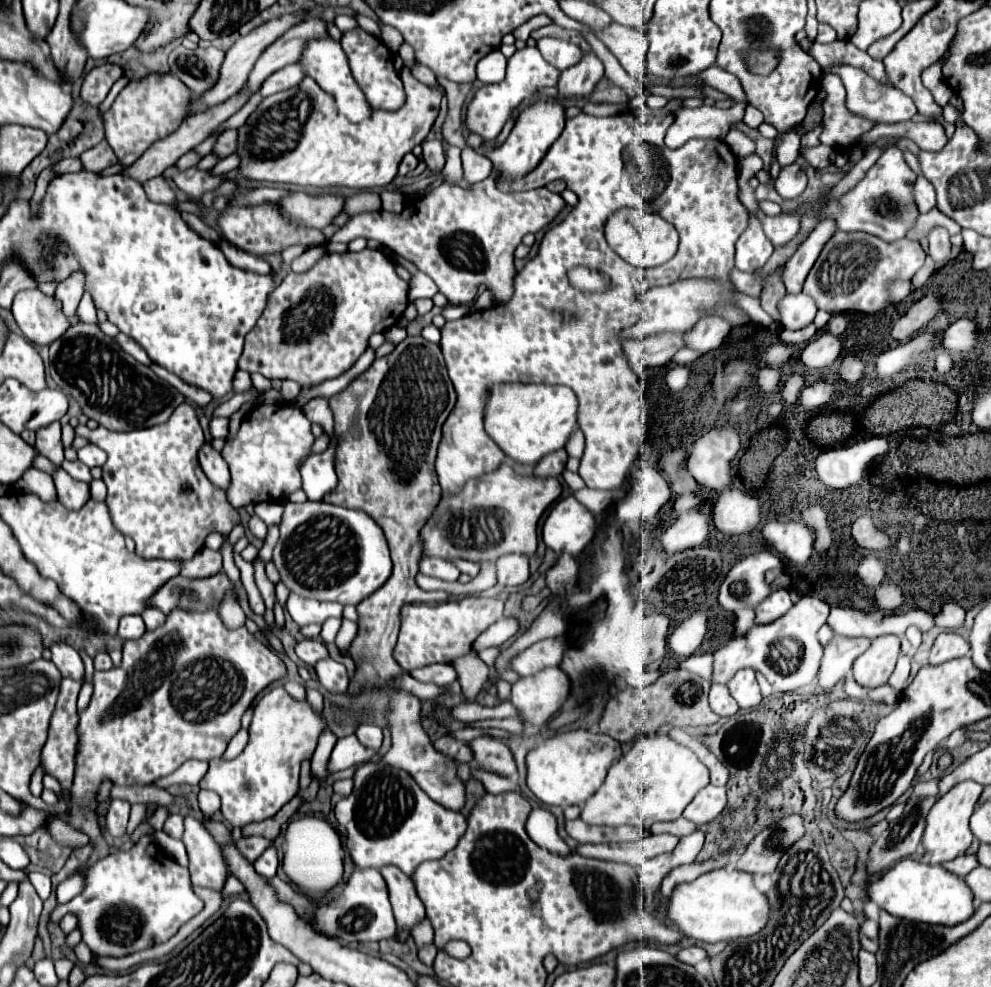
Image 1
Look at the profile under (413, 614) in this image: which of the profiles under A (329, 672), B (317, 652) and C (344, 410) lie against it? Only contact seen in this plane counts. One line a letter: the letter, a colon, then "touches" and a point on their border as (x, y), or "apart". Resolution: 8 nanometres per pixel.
A: apart
B: apart
C: touches (399, 623)

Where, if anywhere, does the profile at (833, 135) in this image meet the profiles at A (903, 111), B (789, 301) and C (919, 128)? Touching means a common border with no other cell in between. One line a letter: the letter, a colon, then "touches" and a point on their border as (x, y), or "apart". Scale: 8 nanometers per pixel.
A: touches (846, 98)
B: apart
C: touches (866, 132)

